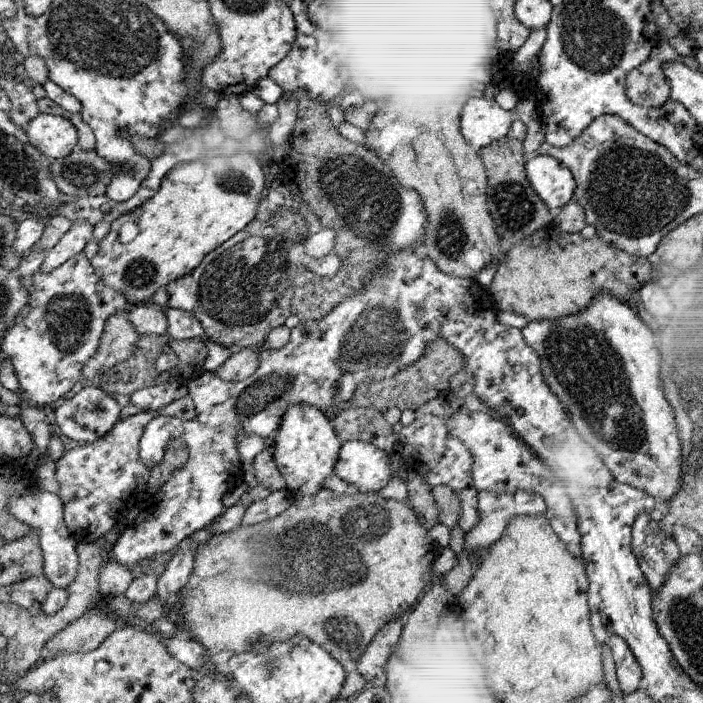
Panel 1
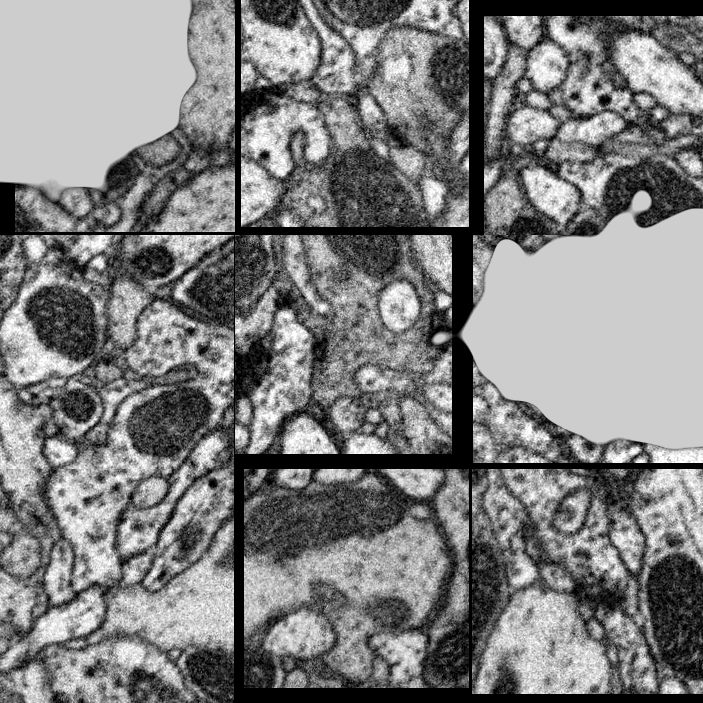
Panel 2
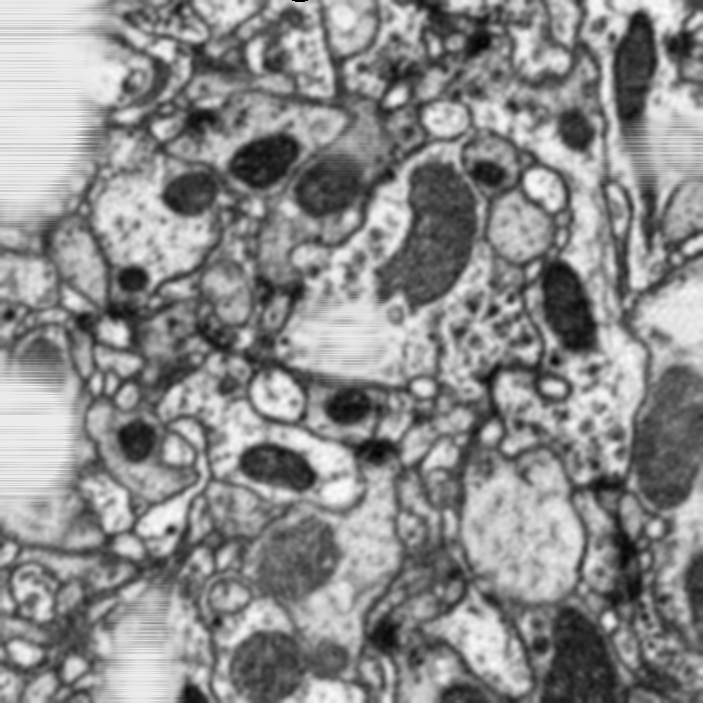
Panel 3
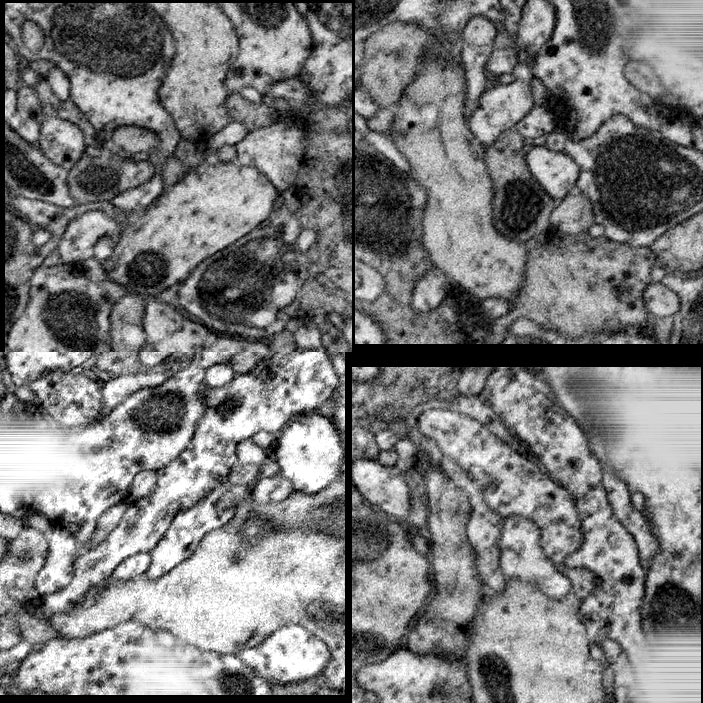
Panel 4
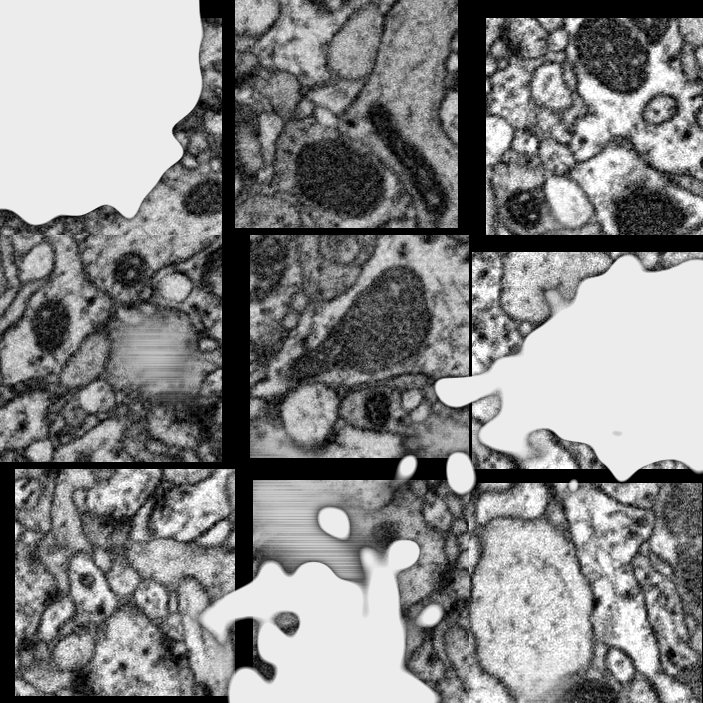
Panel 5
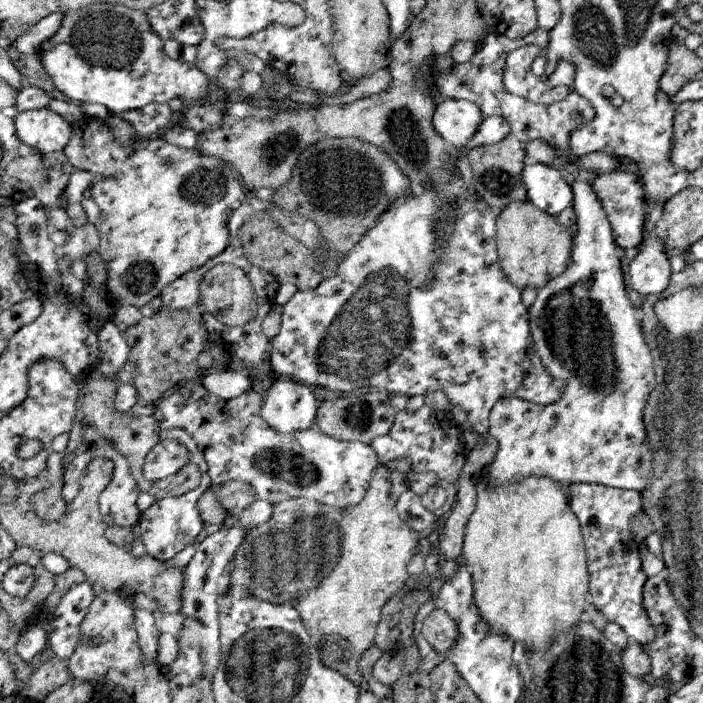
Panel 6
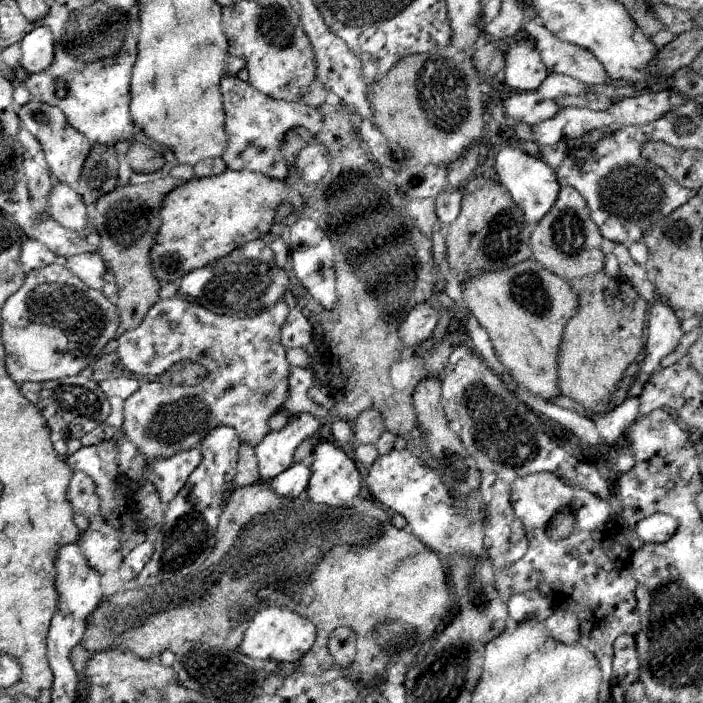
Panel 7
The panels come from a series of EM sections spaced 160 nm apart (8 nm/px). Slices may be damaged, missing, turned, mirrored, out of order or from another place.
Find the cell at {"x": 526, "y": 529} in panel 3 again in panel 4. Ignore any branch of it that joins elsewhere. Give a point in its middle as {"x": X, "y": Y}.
{"x": 528, "y": 658}

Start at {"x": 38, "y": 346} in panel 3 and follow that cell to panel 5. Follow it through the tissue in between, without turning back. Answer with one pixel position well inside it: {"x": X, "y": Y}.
{"x": 24, "y": 421}

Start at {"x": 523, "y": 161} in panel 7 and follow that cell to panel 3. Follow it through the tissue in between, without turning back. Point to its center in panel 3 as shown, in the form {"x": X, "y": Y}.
{"x": 543, "y": 185}

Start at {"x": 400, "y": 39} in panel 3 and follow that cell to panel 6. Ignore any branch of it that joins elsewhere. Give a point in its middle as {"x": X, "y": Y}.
{"x": 404, "y": 8}

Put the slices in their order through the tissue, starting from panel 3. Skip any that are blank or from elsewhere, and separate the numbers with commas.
3, 6, 5, 1, 4, 2, 7

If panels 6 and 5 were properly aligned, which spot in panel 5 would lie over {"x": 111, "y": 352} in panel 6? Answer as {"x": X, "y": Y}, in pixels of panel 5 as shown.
{"x": 98, "y": 345}

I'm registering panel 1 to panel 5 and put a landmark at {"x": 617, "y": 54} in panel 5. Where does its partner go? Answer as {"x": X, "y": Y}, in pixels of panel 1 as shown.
{"x": 600, "y": 37}

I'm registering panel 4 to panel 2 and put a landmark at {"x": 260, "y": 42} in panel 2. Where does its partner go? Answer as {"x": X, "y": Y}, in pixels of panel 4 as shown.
{"x": 258, "y": 52}

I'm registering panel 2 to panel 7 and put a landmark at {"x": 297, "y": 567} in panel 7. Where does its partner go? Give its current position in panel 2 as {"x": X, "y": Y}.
{"x": 306, "y": 551}

